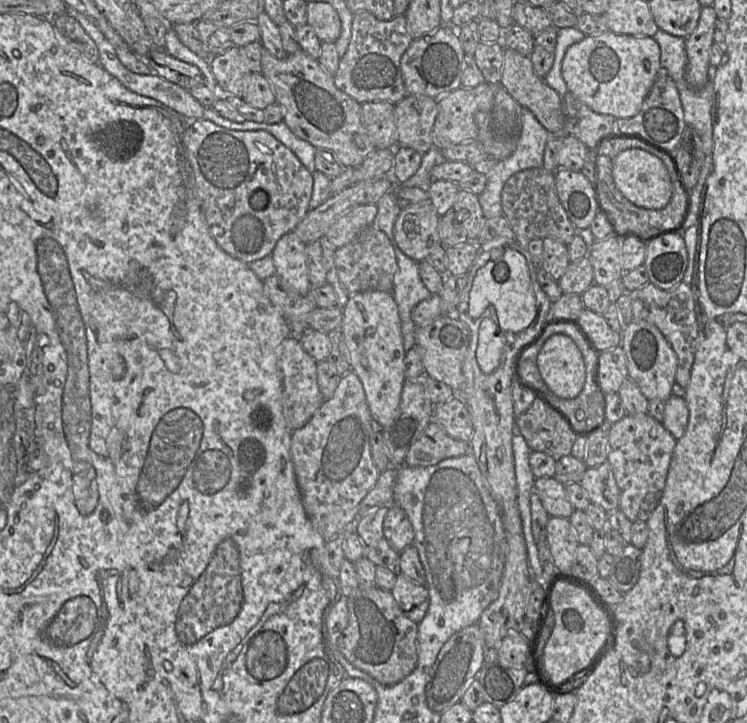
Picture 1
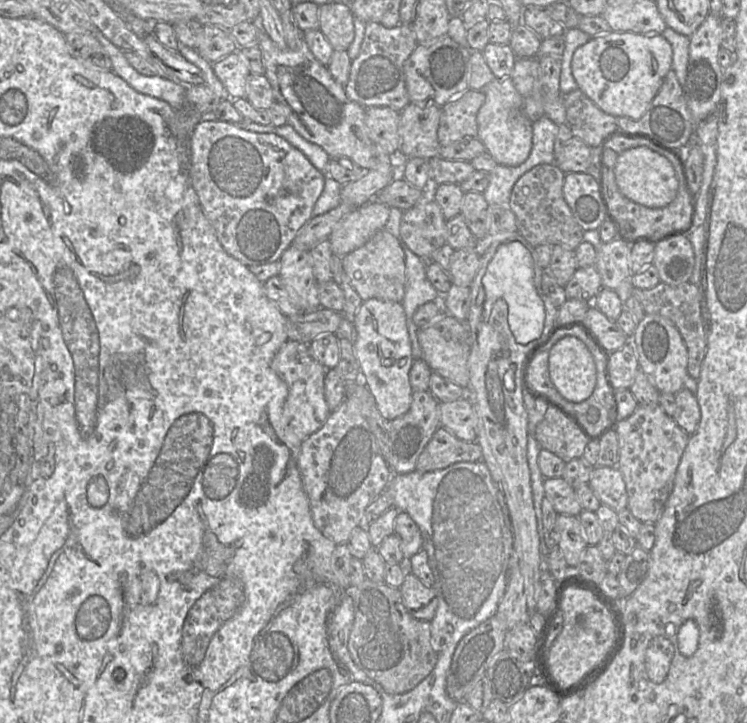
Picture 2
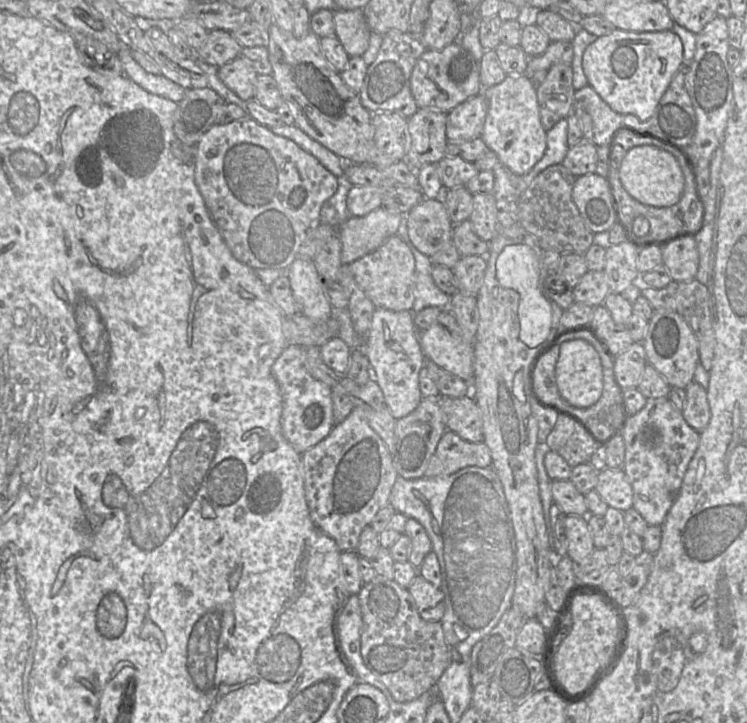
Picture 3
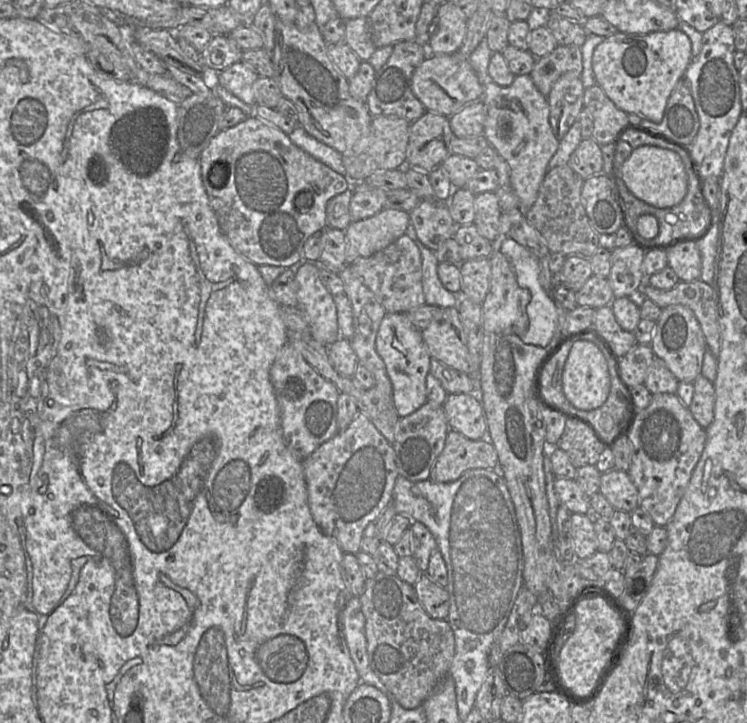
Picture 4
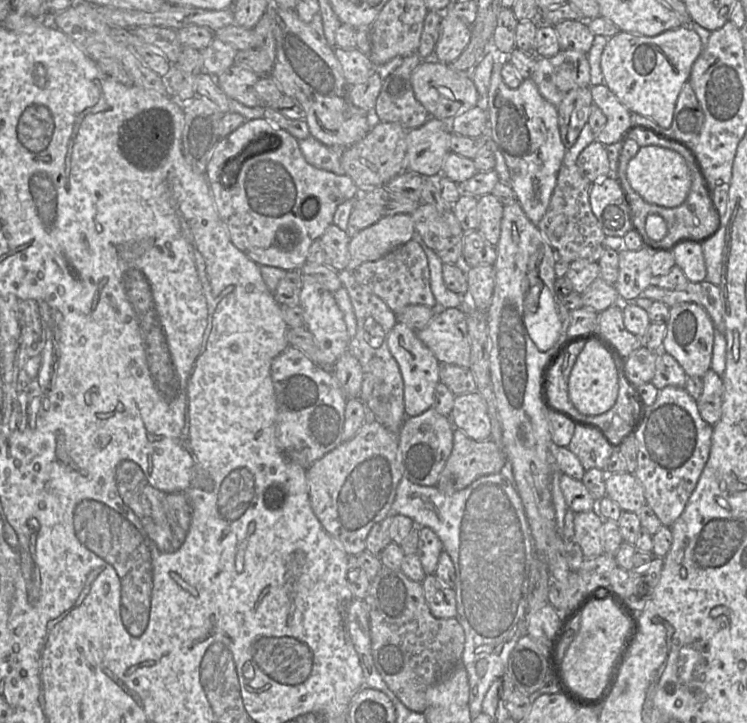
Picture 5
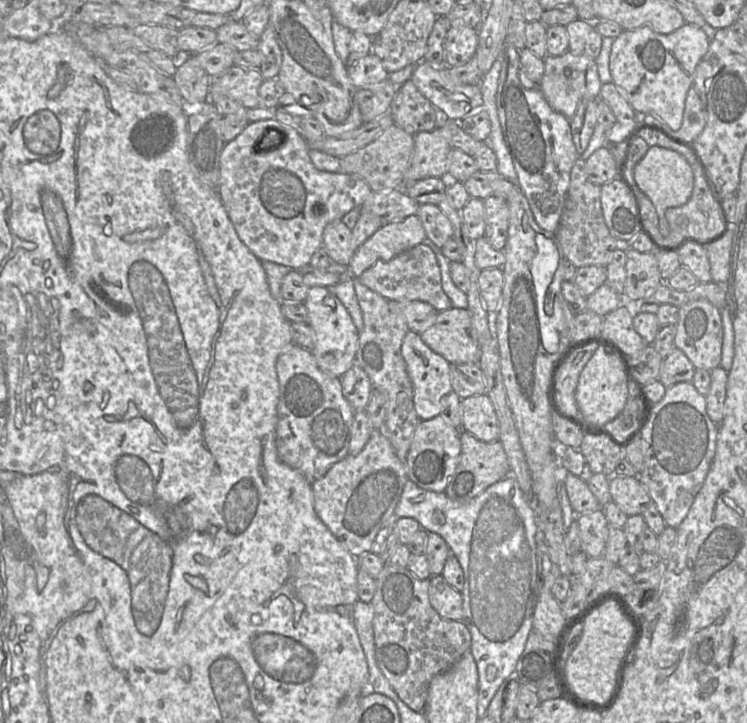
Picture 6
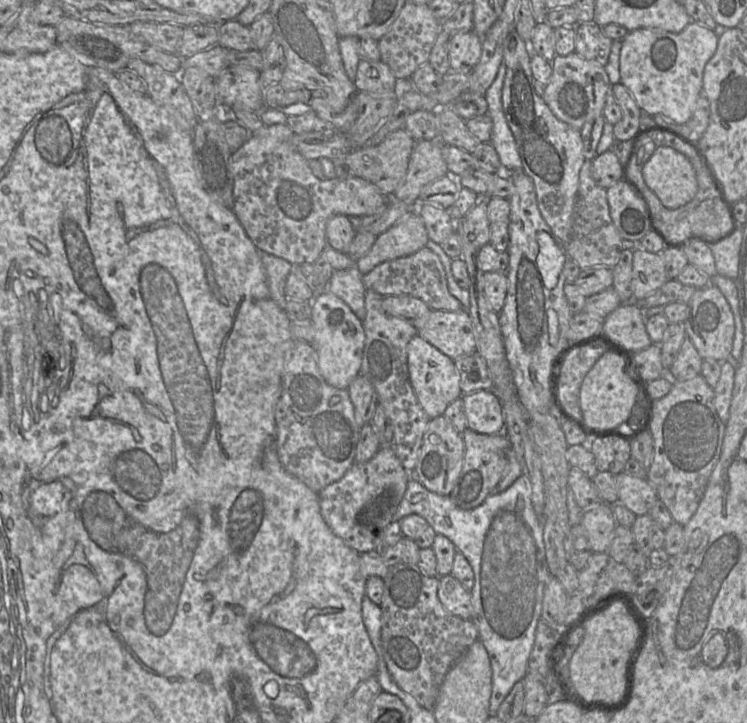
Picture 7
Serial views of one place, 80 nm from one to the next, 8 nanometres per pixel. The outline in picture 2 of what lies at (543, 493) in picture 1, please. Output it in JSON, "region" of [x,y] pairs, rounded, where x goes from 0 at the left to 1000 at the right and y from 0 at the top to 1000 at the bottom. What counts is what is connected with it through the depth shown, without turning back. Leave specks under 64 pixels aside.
{"region":[[[752,660],[728,664],[730,687],[747,711],[774,714],[780,705],[768,675]]]}

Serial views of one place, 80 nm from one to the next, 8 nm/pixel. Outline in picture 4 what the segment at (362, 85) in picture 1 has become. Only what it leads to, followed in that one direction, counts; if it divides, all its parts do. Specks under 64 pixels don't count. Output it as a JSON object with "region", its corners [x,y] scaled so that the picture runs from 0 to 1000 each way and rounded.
{"region":[[[556,55],[538,57],[525,65],[525,73],[518,86],[507,97],[502,97],[498,122],[489,144],[498,162],[530,160],[550,172],[570,155],[565,142],[552,129],[552,102],[568,80],[578,73],[573,72],[572,62],[561,62]]]}

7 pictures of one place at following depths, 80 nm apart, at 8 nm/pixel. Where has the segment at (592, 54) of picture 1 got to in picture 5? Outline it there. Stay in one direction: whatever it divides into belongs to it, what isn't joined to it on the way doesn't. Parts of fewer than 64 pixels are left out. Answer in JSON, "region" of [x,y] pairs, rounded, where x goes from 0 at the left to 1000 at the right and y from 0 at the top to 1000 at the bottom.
{"region":[[[910,36],[876,51],[829,44],[814,54],[805,75],[809,116],[845,156],[869,162],[886,177],[896,177],[906,134],[940,71],[938,53],[920,37]]]}

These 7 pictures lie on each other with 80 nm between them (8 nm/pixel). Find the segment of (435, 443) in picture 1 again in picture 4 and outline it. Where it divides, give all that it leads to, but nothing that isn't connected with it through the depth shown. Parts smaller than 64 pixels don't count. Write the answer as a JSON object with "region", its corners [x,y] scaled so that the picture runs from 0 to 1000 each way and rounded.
{"region":[[[602,593],[574,663],[582,667],[606,667],[628,649],[667,649],[664,621],[652,606],[631,609]]]}

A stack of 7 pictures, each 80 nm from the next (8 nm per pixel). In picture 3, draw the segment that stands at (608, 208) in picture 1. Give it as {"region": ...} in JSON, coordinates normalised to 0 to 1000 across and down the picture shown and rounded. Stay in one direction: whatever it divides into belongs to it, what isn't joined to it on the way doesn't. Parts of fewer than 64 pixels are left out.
{"region":[[[876,199],[874,202],[900,212],[912,230],[917,248],[917,257],[913,271],[905,282],[896,286],[863,284],[849,275],[838,264],[829,245],[829,234],[834,219],[842,209],[842,205],[837,206],[827,201],[821,207],[815,242],[813,246],[823,279],[827,307],[838,317],[841,331],[843,329],[850,333],[851,339],[889,337],[890,335],[913,325],[929,326],[941,313],[942,286],[934,271],[934,264],[929,252],[929,242],[920,228],[916,216],[910,209],[896,201],[888,202],[888,205]]]}

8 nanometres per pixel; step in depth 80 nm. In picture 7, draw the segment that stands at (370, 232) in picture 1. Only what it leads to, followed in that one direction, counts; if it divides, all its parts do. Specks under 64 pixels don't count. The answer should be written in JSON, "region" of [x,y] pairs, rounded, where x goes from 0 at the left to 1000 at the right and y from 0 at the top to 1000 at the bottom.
{"region":[[[573,342],[558,349],[513,362],[505,367],[485,385],[489,398],[509,409],[546,408],[561,412],[580,430],[614,430],[620,429],[616,416],[600,401],[598,383],[586,353]]]}

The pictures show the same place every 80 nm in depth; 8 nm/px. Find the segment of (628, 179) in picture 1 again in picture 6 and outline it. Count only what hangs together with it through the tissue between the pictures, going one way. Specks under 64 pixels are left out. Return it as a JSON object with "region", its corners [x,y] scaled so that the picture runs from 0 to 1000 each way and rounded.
{"region":[[[871,202],[861,219],[850,228],[849,249],[854,260],[871,277],[882,300],[882,320],[888,326],[894,324],[890,290],[896,286],[916,284],[924,274],[929,259],[929,242],[918,219],[885,202]]]}

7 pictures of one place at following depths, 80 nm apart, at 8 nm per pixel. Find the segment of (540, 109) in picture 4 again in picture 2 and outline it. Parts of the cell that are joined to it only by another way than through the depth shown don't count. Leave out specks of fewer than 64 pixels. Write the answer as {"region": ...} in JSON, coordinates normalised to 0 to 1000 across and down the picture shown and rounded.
{"region":[[[683,105],[661,109],[645,126],[649,141],[639,158],[640,192],[667,227],[685,231],[697,228],[711,212],[714,192],[714,169],[701,155],[704,134],[691,124]]]}

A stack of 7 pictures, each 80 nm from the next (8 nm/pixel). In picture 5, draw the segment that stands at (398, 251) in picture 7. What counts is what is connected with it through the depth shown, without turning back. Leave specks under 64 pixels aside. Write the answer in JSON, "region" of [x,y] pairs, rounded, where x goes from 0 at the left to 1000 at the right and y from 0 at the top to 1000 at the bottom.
{"region":[[[549,296],[511,300],[469,329],[465,373],[473,375],[487,362],[507,360],[552,332],[554,321],[554,306]]]}

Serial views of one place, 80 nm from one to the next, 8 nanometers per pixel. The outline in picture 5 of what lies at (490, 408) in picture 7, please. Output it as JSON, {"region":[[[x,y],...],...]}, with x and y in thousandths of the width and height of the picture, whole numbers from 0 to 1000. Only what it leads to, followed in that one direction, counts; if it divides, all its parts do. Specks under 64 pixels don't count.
{"region":[[[639,541],[609,548],[602,582],[609,593],[637,610],[657,607],[652,556]]]}

